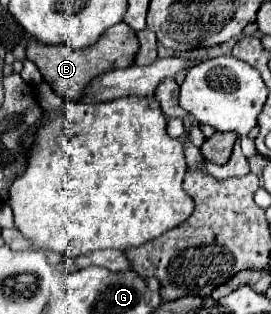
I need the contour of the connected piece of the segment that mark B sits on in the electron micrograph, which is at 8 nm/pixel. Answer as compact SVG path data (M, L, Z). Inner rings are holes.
M116 23L110 29L100 35L100 39L86 47L86 49L70 49L64 43L58 45L44 45L36 39L28 39L26 43L26 57L40 69L46 83L52 85L52 89L64 97L64 99L80 99L82 89L88 85L88 81L104 71L128 67L134 63L134 55L138 53L138 39L134 29L130 29L126 23Z

